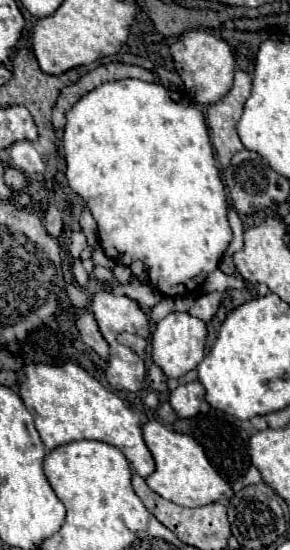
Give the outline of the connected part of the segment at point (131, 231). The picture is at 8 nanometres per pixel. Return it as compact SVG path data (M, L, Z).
M121 79L121 81L107 81L87 95L83 95L69 111L67 111L67 123L63 133L63 151L65 151L65 163L67 163L67 183L69 187L83 197L87 203L91 215L95 217L99 225L99 243L109 259L121 265L131 265L133 261L143 261L149 273L151 285L165 297L185 295L195 291L203 285L209 273L213 273L219 267L219 261L229 247L231 241L231 227L227 223L227 197L219 179L219 169L213 159L213 147L209 141L209 131L203 119L203 113L195 107L195 103L181 91L169 91L161 83L145 83L139 79Z

